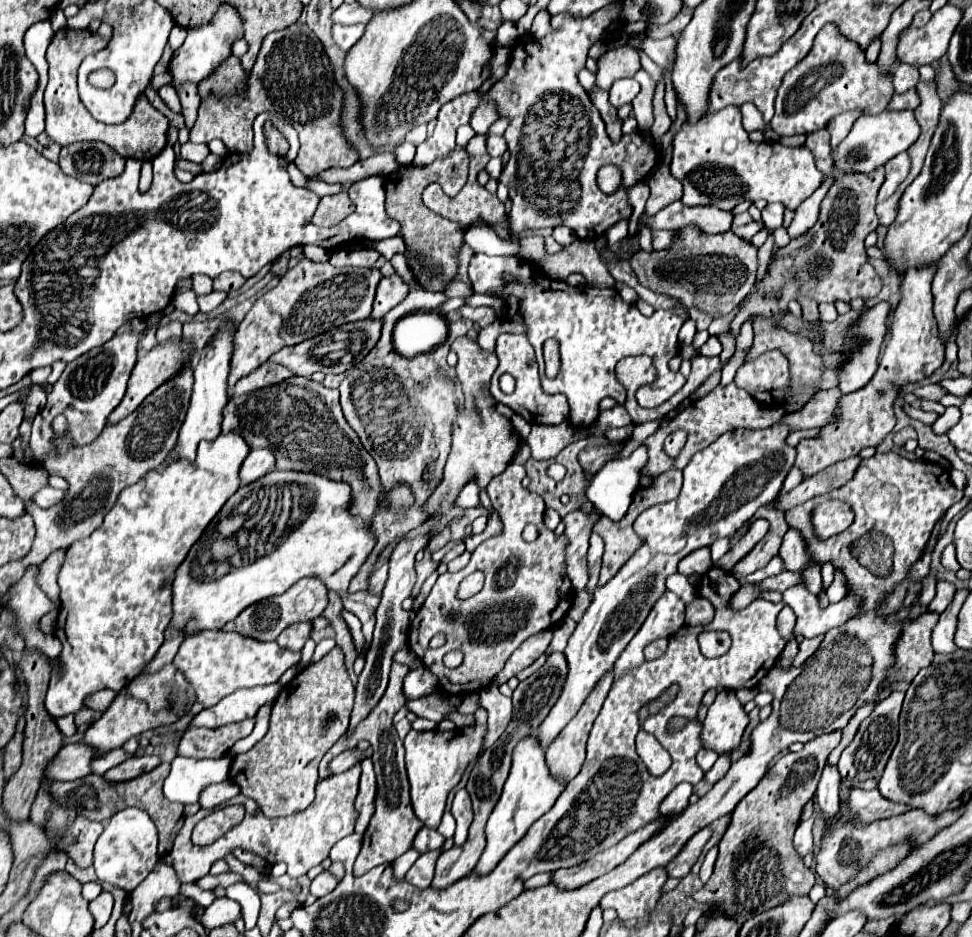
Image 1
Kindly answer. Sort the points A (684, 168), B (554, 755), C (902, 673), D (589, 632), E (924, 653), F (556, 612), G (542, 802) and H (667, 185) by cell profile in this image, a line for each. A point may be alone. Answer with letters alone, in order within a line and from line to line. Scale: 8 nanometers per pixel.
A
B
C E
D
F
G
H

